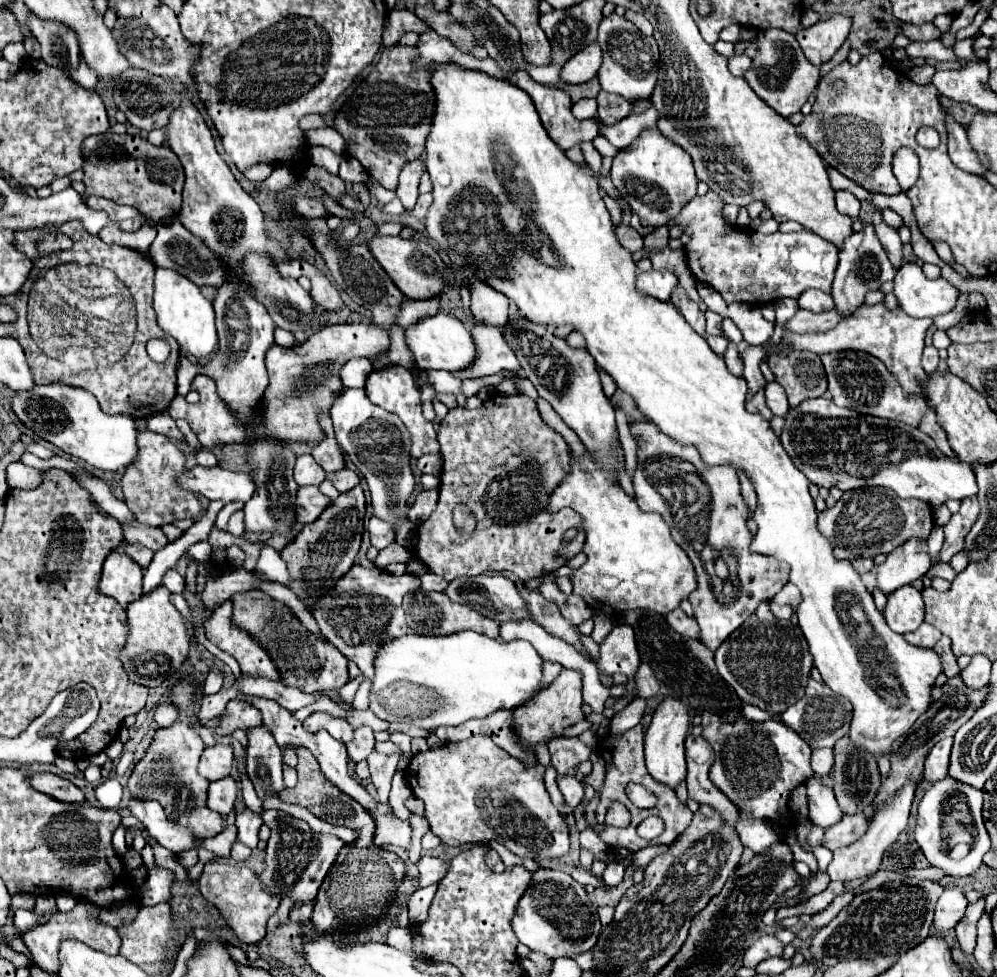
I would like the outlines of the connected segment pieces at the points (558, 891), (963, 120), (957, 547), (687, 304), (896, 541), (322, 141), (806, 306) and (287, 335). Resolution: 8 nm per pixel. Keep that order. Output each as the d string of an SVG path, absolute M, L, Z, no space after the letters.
M547 868L533 874L533 884L527 888L523 900L519 900L519 908L511 920L511 926L521 944L533 952L545 954L547 958L551 956L551 960L587 952L593 948L601 932L597 910L593 908L585 888L569 874Z
M939 94L939 102L941 102L941 106L945 106L949 112L951 112L951 116L959 122L959 124L963 124L963 126L967 126L969 122L971 122L971 116L975 114L975 106L971 106L971 104L963 104L963 102L955 102L955 100L951 100L951 98L947 98L947 96L943 96L943 94Z
M977 498L963 500L959 512L953 514L951 520L943 526L943 528L945 528L945 544L943 544L943 548L941 548L939 562L949 562L953 554L957 554L957 552L963 550L963 540L965 540L965 536L969 534L971 526L975 524L977 516L979 516Z
M681 286L675 288L675 292L673 292L673 302L677 302L677 306L679 306L683 318L689 322L689 326L691 326L699 336L705 336L705 316L703 316L703 312L699 312L699 308L697 308L695 302L691 302L691 300L685 298L685 292L683 292Z
M859 488L859 490L845 492L833 508L823 510L819 514L817 528L821 534L825 534L831 540L837 558L853 562L857 558L873 558L877 554L889 554L891 550L895 550L899 544L907 542L909 538L927 540L929 532L933 530L933 508L923 500L903 500L887 488Z
M321 128L321 130L309 130L305 132L307 142L311 146L325 146L333 150L335 154L347 154L349 144L343 140L343 136L335 128Z
M807 290L799 296L799 306L803 310L811 310L811 312L823 312L823 310L831 310L835 308L831 294L821 292L821 290Z
M277 328L277 330L275 330L275 342L277 342L279 346L291 348L291 346L295 346L295 336L293 336L291 332L287 332L287 330Z

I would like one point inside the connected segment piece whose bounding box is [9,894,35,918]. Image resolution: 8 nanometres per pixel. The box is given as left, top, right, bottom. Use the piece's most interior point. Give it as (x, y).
(26, 901)

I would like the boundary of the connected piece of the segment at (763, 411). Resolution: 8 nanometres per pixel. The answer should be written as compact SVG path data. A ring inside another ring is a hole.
M759 390L755 396L753 396L753 400L749 400L747 404L745 404L745 408L747 408L747 412L751 412L751 414L761 414L765 420L769 420L771 422L771 418L773 418L773 412L767 408L767 404L765 404L765 390Z

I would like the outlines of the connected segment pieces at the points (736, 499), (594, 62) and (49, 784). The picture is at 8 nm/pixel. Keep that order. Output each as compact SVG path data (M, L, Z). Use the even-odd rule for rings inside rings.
M655 424L631 428L631 434L639 444L639 464L633 476L635 500L643 512L659 512L663 516L671 528L671 536L691 558L697 570L697 590L689 596L689 602L701 628L699 640L715 652L755 612L759 600L771 600L783 588L787 566L749 552L751 532L745 524L749 512L741 498L739 476L733 466L703 466L693 446L671 440Z
M599 42L589 44L587 48L583 48L581 52L577 52L561 70L561 78L569 84L583 84L587 80L591 80L597 70L601 68L603 62L603 52Z
M37 772L29 778L29 784L39 792L45 792L61 802L83 802L83 792L71 784L69 780L51 774L51 772Z

